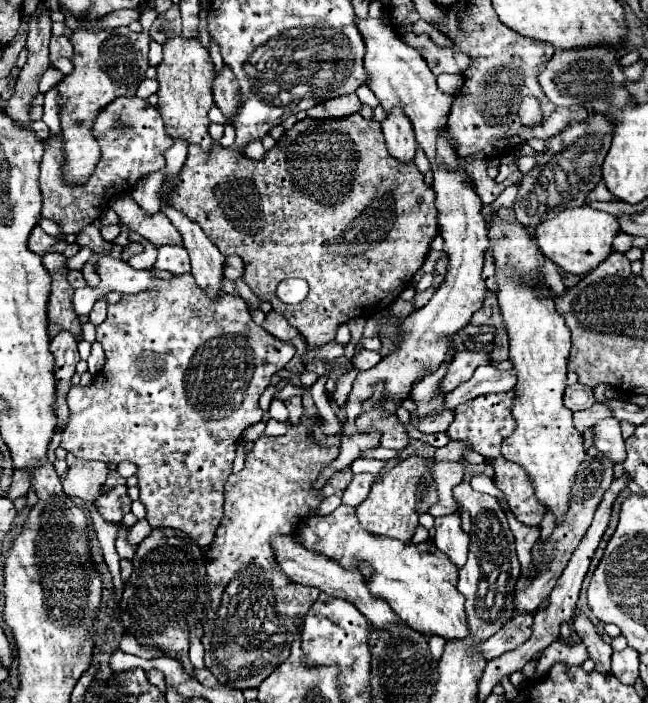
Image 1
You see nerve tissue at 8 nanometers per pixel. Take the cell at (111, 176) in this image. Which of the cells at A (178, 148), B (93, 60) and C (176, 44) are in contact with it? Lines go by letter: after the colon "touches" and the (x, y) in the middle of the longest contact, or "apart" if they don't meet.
A: touches (164, 154)
B: touches (95, 140)
C: touches (164, 125)

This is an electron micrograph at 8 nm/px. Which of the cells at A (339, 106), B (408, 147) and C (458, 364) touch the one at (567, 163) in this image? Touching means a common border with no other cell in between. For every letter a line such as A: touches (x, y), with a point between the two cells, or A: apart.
A: apart
B: apart
C: apart

